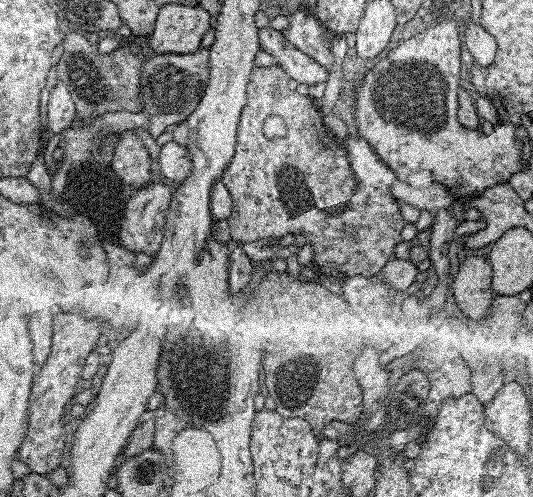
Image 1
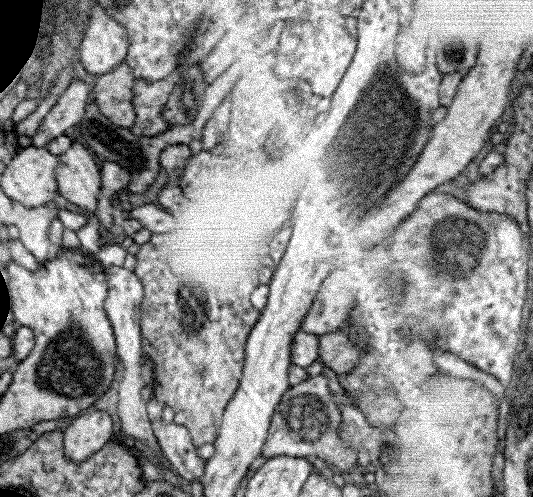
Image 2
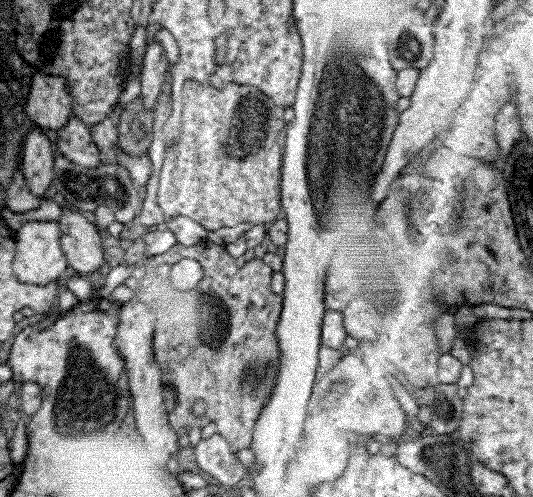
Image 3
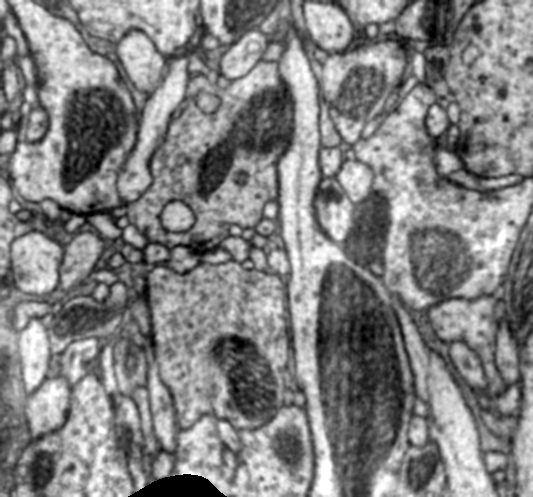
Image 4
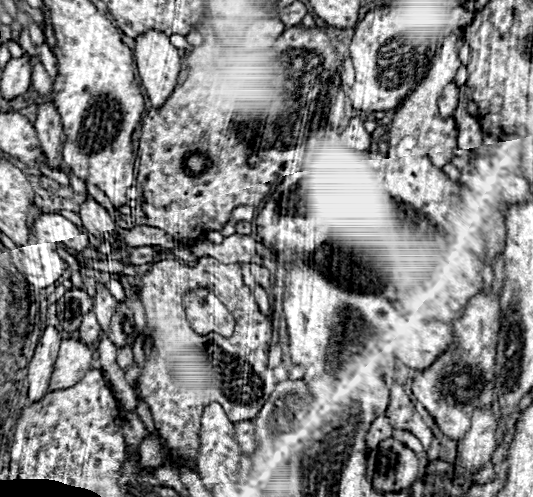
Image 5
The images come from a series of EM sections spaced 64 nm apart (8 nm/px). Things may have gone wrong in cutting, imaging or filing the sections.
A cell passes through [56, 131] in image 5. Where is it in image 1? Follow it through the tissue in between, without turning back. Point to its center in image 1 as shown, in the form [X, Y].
[468, 117]

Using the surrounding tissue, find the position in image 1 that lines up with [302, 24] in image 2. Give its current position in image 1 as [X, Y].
[301, 466]

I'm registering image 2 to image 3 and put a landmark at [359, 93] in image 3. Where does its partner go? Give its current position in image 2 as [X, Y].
[398, 98]

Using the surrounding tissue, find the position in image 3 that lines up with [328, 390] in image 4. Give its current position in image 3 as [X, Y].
[314, 125]

